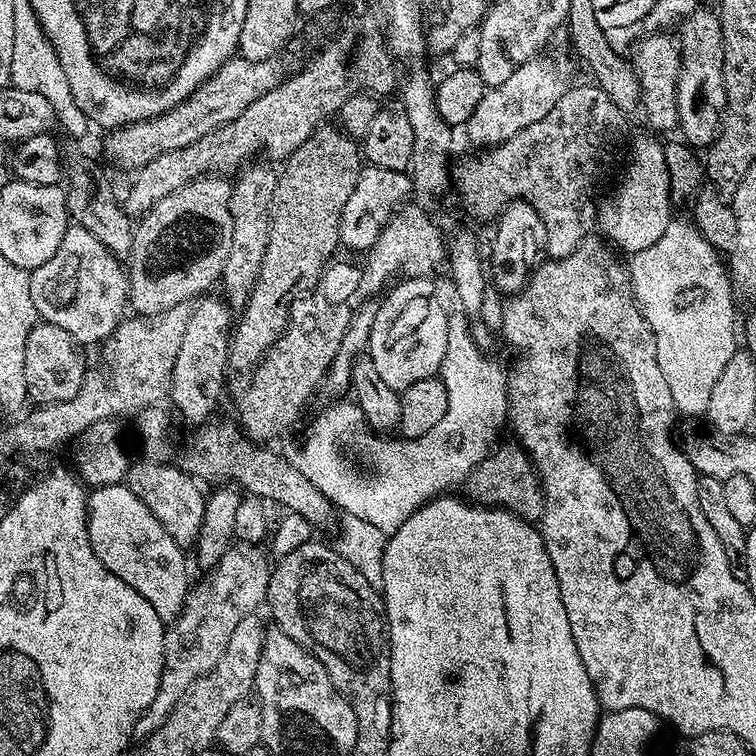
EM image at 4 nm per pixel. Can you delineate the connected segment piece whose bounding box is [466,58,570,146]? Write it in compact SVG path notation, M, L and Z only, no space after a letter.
M533 58L519 64L502 82L502 86L494 86L485 91L482 102L478 102L478 110L470 114L466 125L468 136L472 140L485 140L485 145L495 146L514 138L526 126L538 122L538 118L546 118L554 106L558 106L558 98L566 94L570 81L560 73L560 68L552 60Z

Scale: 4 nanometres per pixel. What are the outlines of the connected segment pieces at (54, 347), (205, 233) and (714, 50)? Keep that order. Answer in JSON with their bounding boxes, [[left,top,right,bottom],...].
[[26,322,86,405],[126,175,234,318],[676,6,726,150]]

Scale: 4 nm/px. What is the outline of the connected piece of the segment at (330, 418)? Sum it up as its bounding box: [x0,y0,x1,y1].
[286,311,508,534]

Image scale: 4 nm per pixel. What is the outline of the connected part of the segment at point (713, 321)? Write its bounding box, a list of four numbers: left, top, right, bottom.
[630,218,738,414]

